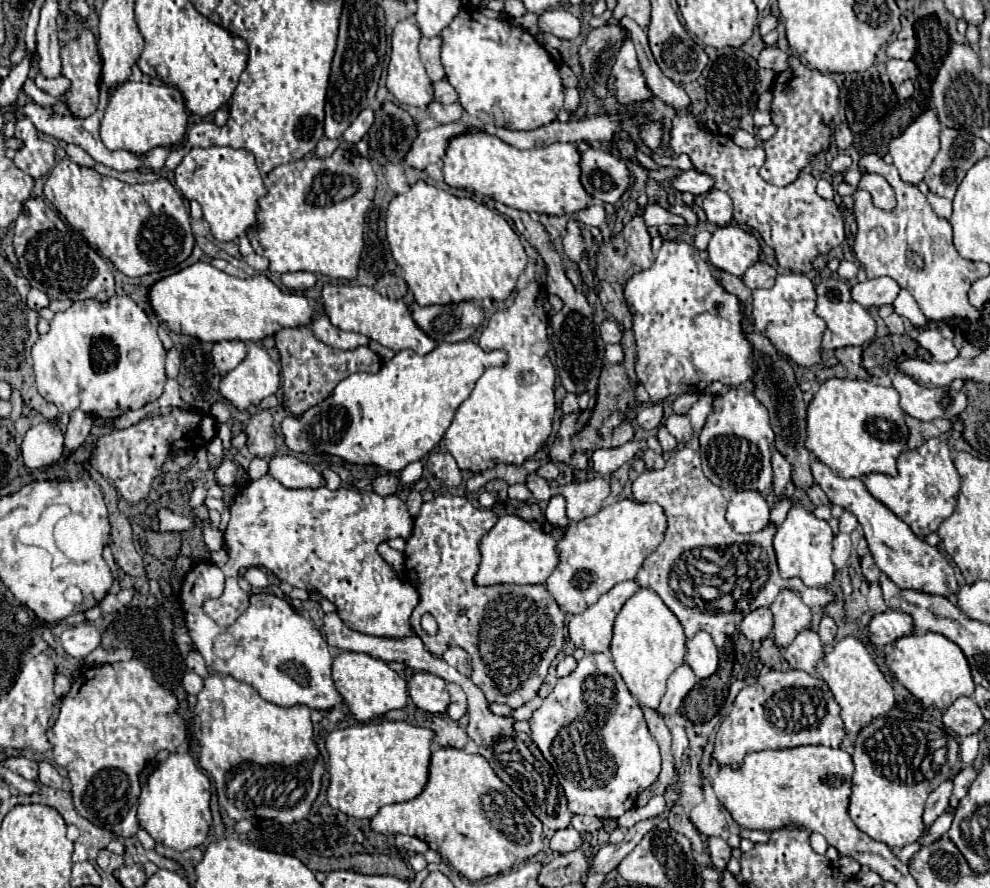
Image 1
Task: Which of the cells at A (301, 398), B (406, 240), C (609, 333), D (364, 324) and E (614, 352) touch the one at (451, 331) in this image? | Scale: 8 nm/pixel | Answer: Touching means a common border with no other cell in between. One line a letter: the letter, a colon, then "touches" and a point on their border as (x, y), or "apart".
A: apart
B: touches (444, 304)
C: apart
D: touches (420, 327)
E: apart

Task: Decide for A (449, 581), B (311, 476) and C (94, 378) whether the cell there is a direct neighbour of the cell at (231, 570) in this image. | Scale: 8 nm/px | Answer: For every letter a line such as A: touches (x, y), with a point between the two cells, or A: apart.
A: touches (416, 604)
B: touches (293, 488)
C: apart

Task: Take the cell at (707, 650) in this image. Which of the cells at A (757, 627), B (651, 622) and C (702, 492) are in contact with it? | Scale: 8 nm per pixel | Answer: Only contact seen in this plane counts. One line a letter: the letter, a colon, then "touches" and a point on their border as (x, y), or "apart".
A: apart
B: touches (686, 649)
C: touches (694, 635)

